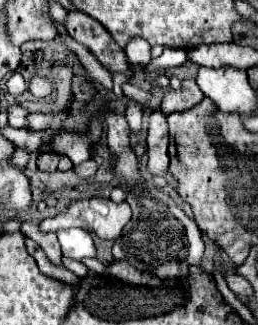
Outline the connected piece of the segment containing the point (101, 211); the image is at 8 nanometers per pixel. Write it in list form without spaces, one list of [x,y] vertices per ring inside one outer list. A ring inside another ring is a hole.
[[[81,199],[75,201],[65,213],[41,221],[39,231],[49,233],[57,231],[59,227],[83,227],[87,231],[95,231],[103,239],[117,239],[129,219],[131,207],[125,201],[115,203],[111,199]]]

